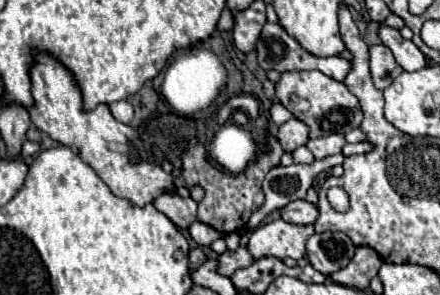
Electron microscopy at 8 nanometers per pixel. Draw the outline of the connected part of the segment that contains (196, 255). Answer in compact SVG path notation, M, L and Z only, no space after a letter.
M199 247L189 251L189 269L191 269L191 271L195 271L197 267L201 267L205 261L207 261L207 255L205 255Z

